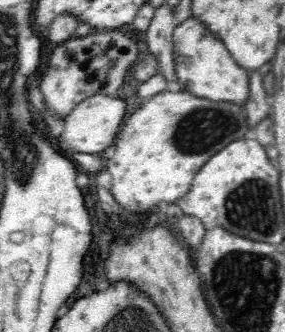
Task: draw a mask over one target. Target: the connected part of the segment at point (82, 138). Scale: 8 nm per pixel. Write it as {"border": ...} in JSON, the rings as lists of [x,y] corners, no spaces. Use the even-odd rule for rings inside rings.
{"border":[[[96,93],[87,97],[81,104],[77,104],[71,113],[65,117],[65,129],[58,139],[62,151],[85,152],[102,155],[108,148],[113,147],[115,140],[120,135],[123,119],[127,111],[127,99],[122,94],[105,95]]]}

